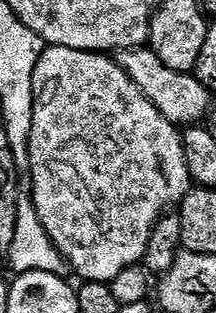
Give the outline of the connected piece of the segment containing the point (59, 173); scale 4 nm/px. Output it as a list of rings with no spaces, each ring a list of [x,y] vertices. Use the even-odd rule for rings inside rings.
[[[46,46],[34,73],[34,111],[32,112],[32,132],[30,133],[30,164],[28,167],[30,182],[34,185],[34,202],[32,209],[40,216],[40,224],[44,224],[44,232],[56,244],[59,252],[66,257],[66,265],[71,271],[79,274],[82,282],[110,283],[124,268],[141,263],[144,252],[148,248],[148,236],[152,236],[152,228],[162,219],[163,214],[177,207],[182,197],[192,188],[188,160],[184,156],[184,144],[179,127],[174,126],[164,116],[160,116],[160,108],[136,88],[132,76],[124,72],[124,68],[109,53],[92,50],[77,50],[63,46]]]

